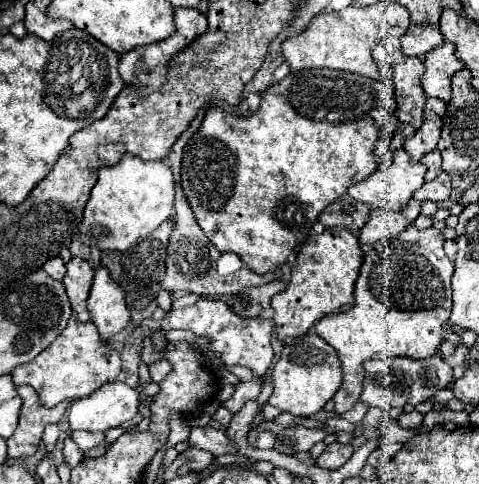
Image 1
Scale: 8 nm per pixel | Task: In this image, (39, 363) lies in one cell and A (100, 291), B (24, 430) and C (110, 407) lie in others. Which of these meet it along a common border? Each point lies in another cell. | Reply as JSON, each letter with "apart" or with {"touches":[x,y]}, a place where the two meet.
{"A":{"touches":[98,332]},"B":{"touches":[39,397]},"C":{"touches":[94,390]}}

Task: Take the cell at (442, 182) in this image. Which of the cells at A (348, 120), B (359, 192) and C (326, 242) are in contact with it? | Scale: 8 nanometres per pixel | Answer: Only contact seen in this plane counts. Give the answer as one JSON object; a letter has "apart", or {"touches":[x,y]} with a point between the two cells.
{"A":"apart","B":{"touches":[417,189]},"C":"apart"}

